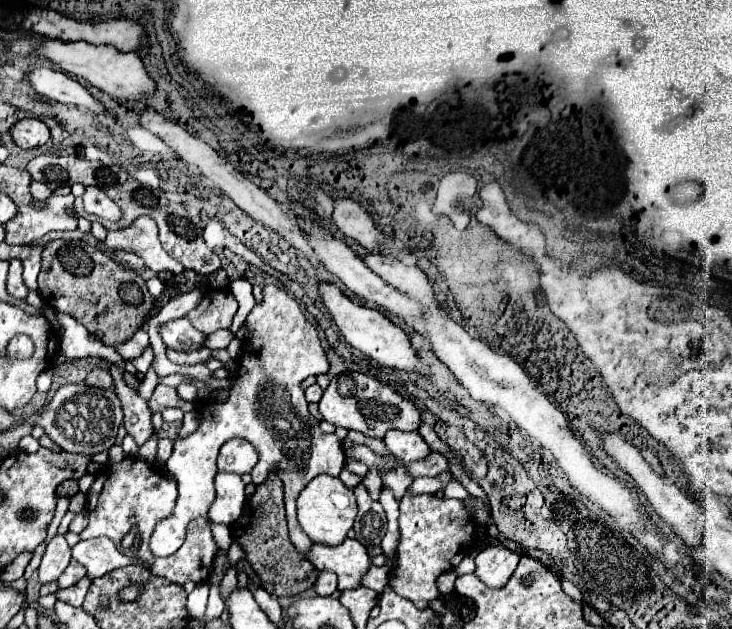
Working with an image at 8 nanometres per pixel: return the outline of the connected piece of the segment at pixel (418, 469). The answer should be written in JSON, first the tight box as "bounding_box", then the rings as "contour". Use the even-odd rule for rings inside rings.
{"bounding_box":[405,452,447,478],"contour":[[[431,452],[427,458],[423,460],[417,460],[417,462],[405,462],[405,468],[407,472],[413,476],[413,478],[419,478],[419,476],[437,476],[439,472],[447,470],[447,460],[443,454],[439,452]]]}

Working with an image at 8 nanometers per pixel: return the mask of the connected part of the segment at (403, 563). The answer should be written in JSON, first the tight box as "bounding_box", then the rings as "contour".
{"bounding_box":[389,494,475,610],"contour":[[[405,494],[399,504],[399,546],[397,546],[397,566],[391,574],[389,586],[403,598],[411,600],[419,610],[427,610],[429,602],[437,600],[441,594],[435,580],[451,570],[465,558],[465,540],[475,536],[475,520],[469,514],[463,500],[439,498],[435,494],[411,496]]]}

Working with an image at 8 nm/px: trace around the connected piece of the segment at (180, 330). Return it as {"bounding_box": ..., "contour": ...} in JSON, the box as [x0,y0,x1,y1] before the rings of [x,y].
{"bounding_box":[161,316,207,352],"contour":[[[187,316],[163,324],[161,338],[167,344],[167,348],[177,350],[177,352],[199,350],[205,346],[205,340],[207,340],[207,336],[203,332],[199,332]]]}

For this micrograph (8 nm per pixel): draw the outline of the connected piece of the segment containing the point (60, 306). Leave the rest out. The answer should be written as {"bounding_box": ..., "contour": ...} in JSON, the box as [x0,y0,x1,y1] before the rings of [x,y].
{"bounding_box":[39,240,155,346],"contour":[[[51,240],[43,248],[43,264],[39,272],[39,294],[43,304],[73,316],[105,346],[125,344],[155,308],[145,280],[119,264],[113,264],[99,248],[85,240]]]}

